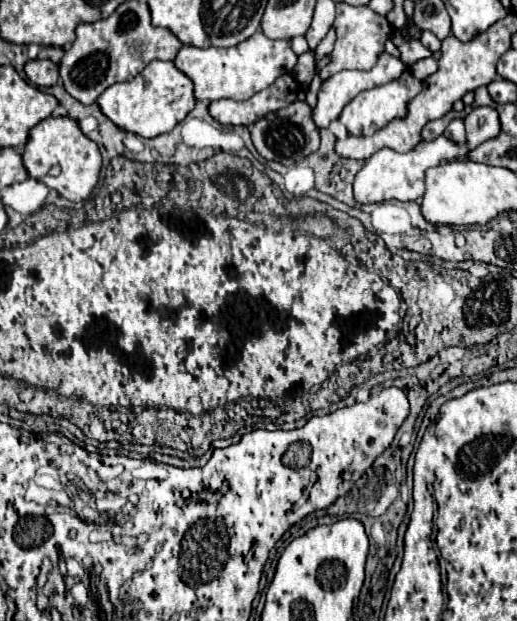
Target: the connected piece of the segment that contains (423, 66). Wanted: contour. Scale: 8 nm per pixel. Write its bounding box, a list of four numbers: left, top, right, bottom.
[409,58,437,80]

